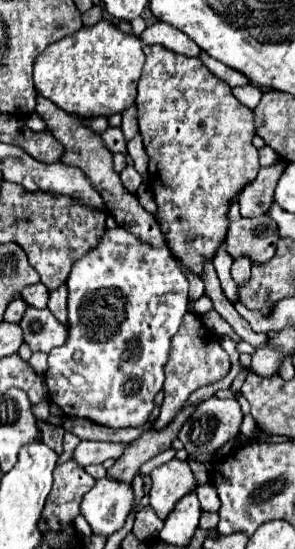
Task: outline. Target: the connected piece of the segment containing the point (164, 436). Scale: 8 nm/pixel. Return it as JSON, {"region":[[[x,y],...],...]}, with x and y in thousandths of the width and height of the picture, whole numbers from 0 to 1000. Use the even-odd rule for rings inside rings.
{"region":[[[624,738],[624,745],[597,756],[597,763],[576,767],[576,774],[563,774],[563,781],[502,781],[488,785],[468,800],[454,800],[420,825],[393,836],[393,843],[366,854],[366,869],[373,872],[400,872],[400,876],[447,876],[468,862],[468,854],[508,840],[515,832],[529,832],[536,825],[576,818],[583,803],[603,796],[624,767],[637,767],[637,760],[658,752],[664,738]]]}

